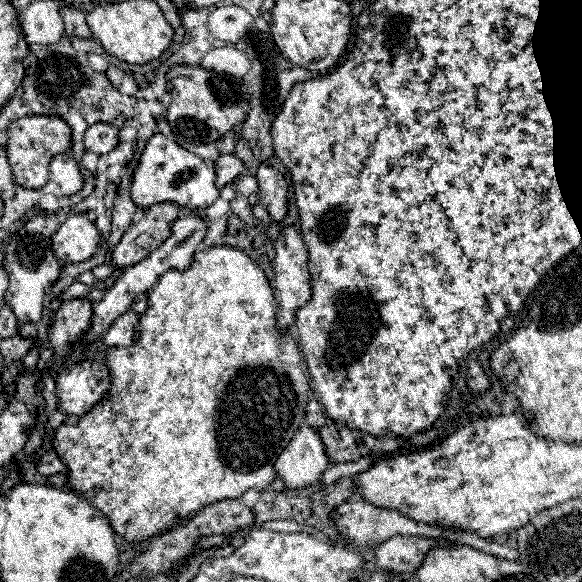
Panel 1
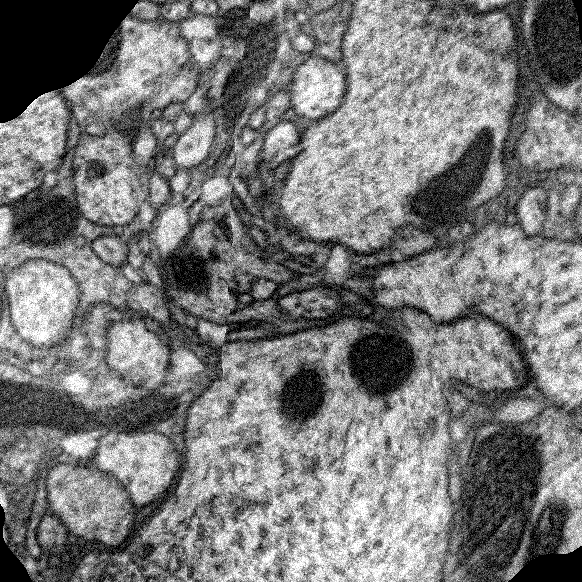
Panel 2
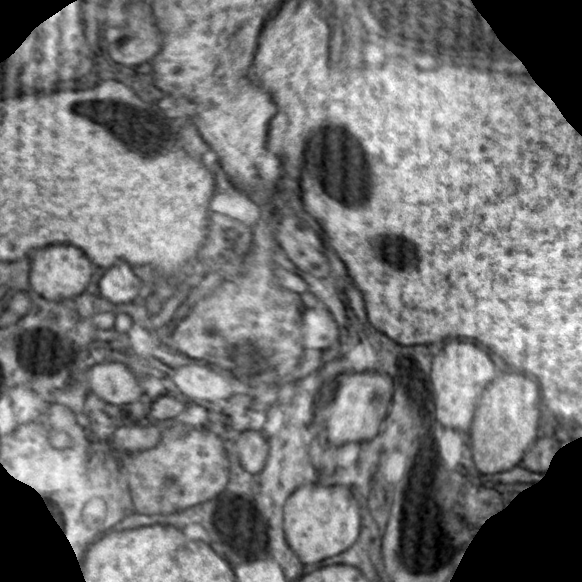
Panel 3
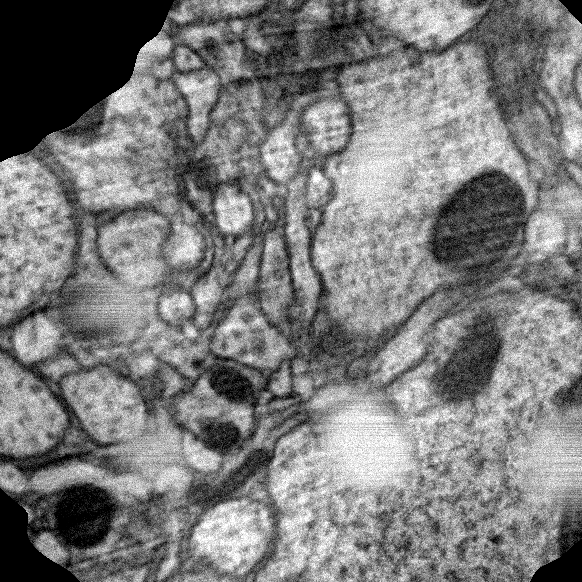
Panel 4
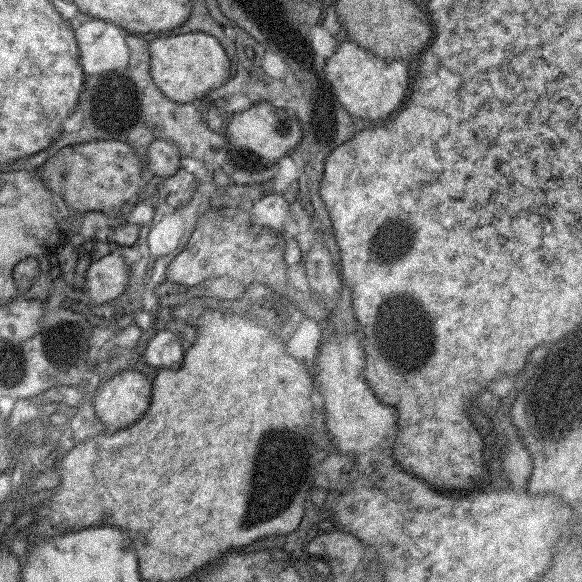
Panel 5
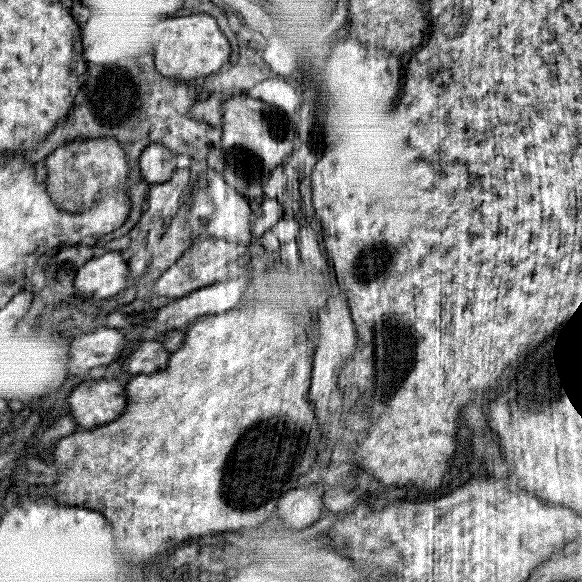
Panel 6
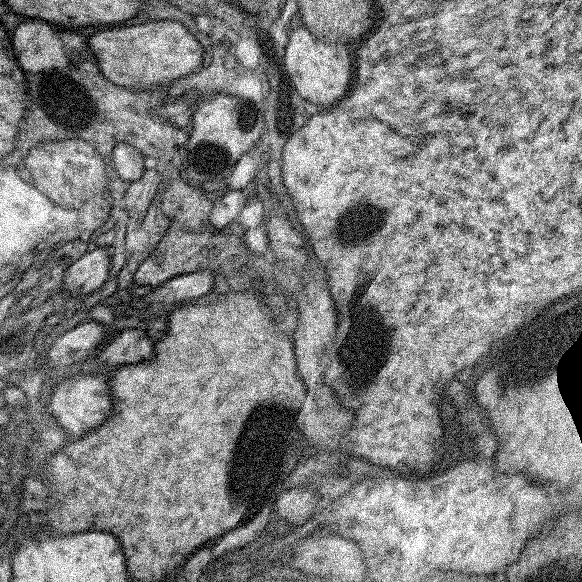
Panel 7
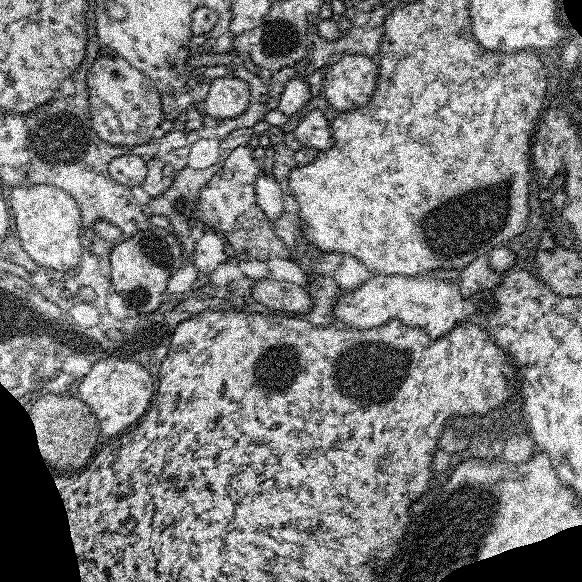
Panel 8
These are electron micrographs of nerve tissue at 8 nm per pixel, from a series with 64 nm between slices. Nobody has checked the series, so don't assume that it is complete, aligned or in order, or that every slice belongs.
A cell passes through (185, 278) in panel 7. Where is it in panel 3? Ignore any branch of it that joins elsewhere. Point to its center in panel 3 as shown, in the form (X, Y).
(208, 282)

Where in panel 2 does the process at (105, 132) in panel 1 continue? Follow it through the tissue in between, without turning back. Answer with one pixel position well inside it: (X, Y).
(114, 251)

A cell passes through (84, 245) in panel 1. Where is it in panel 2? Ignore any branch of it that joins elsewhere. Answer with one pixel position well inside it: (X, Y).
(193, 145)

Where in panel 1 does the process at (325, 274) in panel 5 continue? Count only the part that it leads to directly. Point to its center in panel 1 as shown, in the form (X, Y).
(271, 189)

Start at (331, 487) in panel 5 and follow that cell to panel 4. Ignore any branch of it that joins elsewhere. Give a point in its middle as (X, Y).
(555, 274)

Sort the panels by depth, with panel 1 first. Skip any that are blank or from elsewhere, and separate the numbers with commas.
1, 4, 6, 7, 8, 5, 3, 2

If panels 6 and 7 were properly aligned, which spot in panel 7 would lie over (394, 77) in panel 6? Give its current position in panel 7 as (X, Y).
(344, 61)

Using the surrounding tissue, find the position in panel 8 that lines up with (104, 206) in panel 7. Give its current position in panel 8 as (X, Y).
(161, 125)

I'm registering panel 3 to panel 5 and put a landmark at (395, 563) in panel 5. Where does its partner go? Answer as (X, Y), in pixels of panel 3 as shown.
(180, 3)

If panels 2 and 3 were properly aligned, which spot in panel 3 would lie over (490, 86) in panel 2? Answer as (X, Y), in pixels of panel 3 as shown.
(31, 117)

